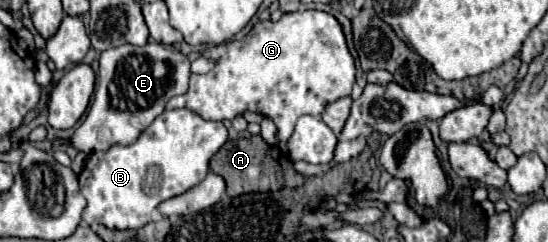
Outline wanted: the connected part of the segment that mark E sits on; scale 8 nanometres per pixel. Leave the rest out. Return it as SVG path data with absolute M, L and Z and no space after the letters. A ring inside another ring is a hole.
M159 42L145 46L119 46L101 52L99 84L83 124L71 136L71 146L79 152L105 152L111 146L129 146L165 110L169 98L185 94L189 82L189 58L167 50Z

